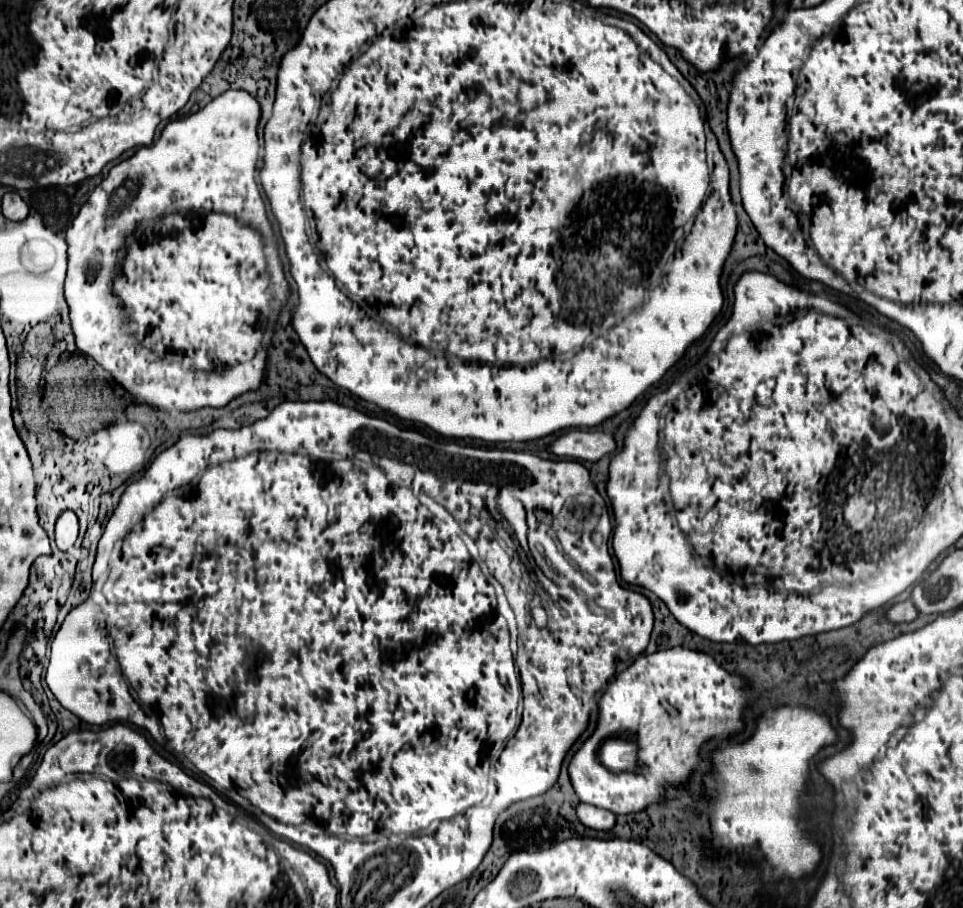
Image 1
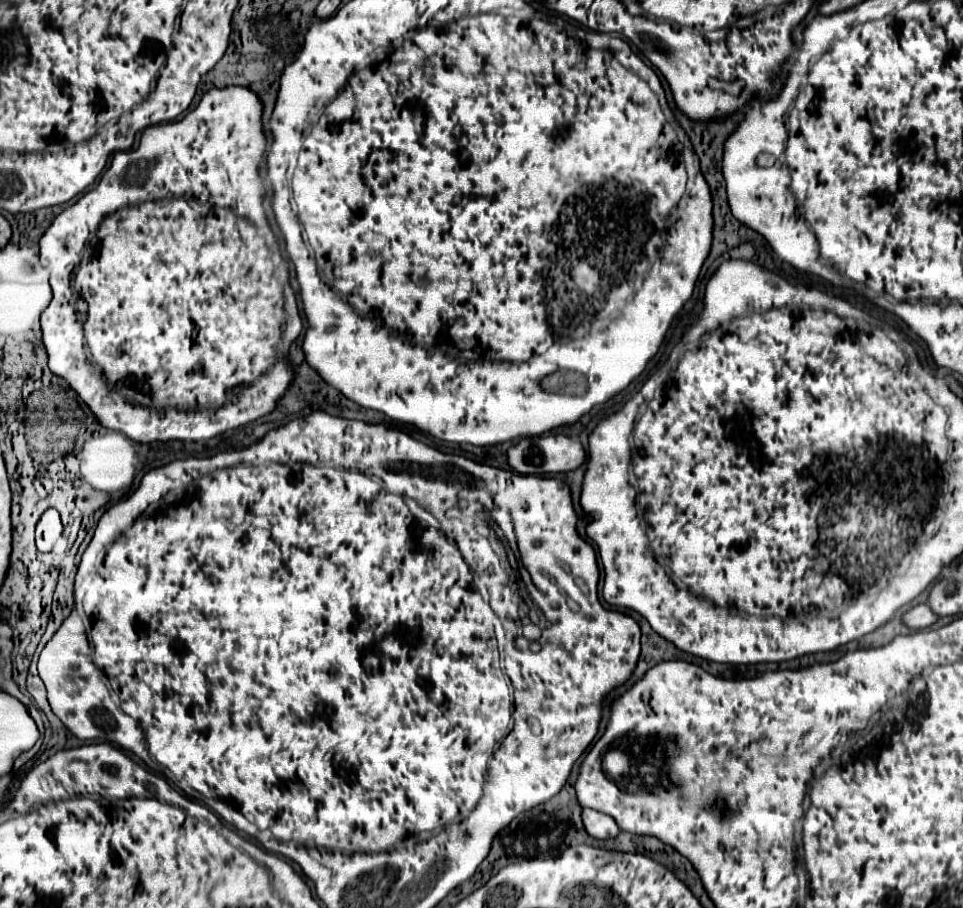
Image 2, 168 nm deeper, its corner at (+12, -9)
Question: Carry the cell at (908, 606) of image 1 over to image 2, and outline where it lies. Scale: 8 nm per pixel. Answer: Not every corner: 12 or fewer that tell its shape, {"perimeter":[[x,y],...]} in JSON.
{"perimeter":[[915,605],[903,615],[911,629],[931,627],[939,615],[927,605]]}

